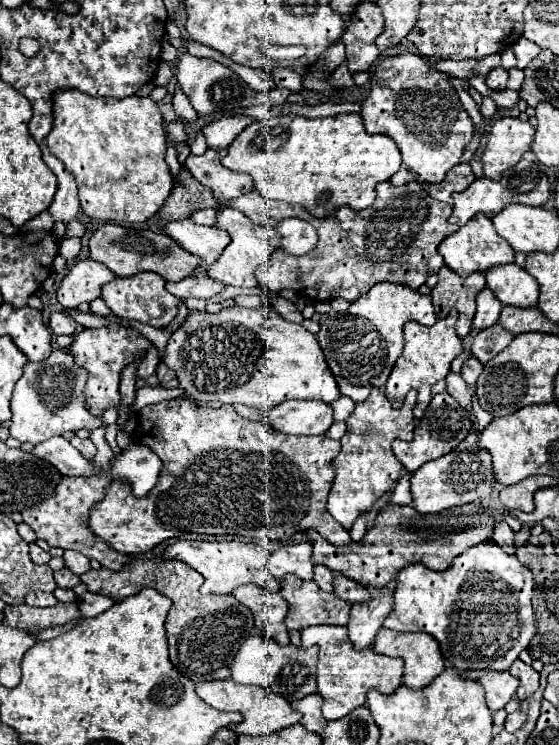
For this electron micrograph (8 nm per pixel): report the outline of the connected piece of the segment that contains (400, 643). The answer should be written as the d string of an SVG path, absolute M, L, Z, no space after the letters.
M382 627L374 647L376 653L404 659L402 683L414 689L420 689L426 683L430 685L446 667L440 645L428 633L398 633Z

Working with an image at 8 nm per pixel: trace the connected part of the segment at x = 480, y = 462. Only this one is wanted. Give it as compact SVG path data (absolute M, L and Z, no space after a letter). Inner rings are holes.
M476 423L472 425L470 433L462 439L458 449L446 453L444 457L436 461L424 463L410 481L410 491L412 491L412 505L420 509L420 513L438 513L444 509L468 505L468 503L484 503L492 499L494 487L498 487L494 469L492 469L492 455L486 449L480 449L476 443Z

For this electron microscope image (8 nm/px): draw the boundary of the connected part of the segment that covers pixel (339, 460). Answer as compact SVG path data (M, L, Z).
M372 389L370 397L362 403L356 403L354 413L346 419L348 429L340 439L342 451L332 461L332 469L336 477L332 481L328 503L326 503L328 513L344 529L350 529L354 519L360 513L370 511L374 501L382 497L386 491L390 491L394 483L400 479L404 465L400 465L400 459L396 459L390 443L396 437L406 441L412 439L412 431L416 427L416 421L412 415L412 403L414 401L406 401L400 409L394 409L382 389Z

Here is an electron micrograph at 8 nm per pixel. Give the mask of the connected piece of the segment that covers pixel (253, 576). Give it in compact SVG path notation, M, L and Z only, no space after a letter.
M176 541L172 543L166 553L166 559L180 559L194 567L200 575L204 575L204 585L200 587L202 593L232 593L236 587L246 583L256 583L272 593L280 591L280 583L268 573L268 553L258 543L244 543L244 541Z

